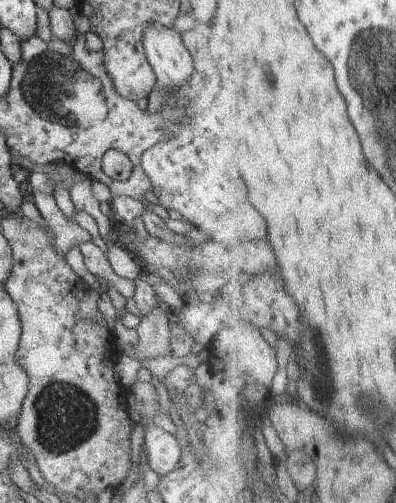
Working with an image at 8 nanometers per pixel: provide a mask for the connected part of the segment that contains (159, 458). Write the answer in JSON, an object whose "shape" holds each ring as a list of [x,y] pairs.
{"shape":[[[157,425],[144,426],[147,433],[144,442],[149,451],[149,464],[158,475],[166,475],[181,465],[184,448],[175,434],[164,432]]]}

